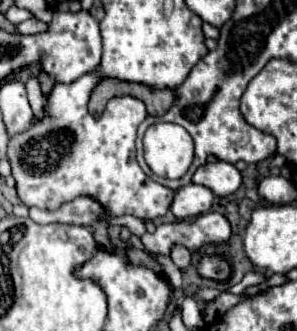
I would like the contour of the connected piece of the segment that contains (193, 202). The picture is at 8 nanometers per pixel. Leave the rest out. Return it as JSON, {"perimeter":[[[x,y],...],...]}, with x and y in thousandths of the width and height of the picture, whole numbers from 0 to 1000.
{"perimeter":[[[640,553],[593,577],[572,631],[599,662],[633,662],[633,656],[700,644],[714,625],[714,607],[721,607],[721,583],[700,565]]]}

